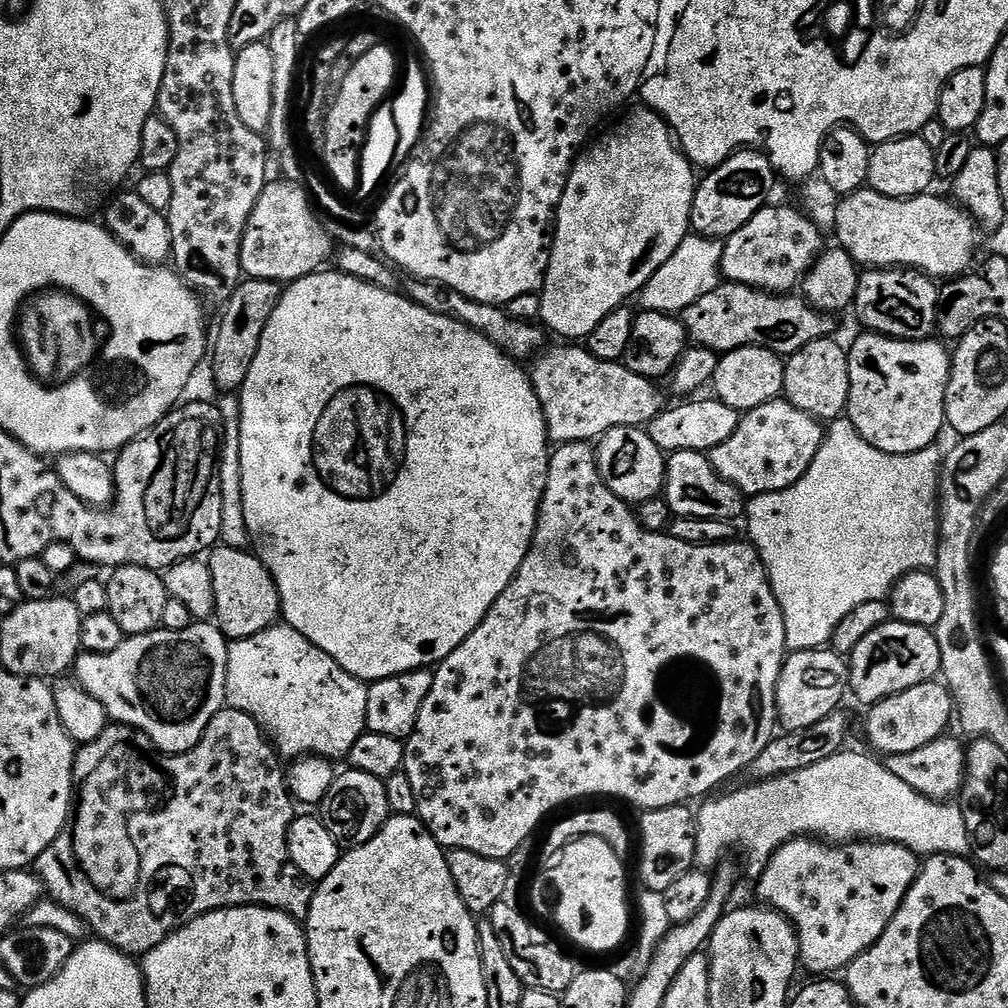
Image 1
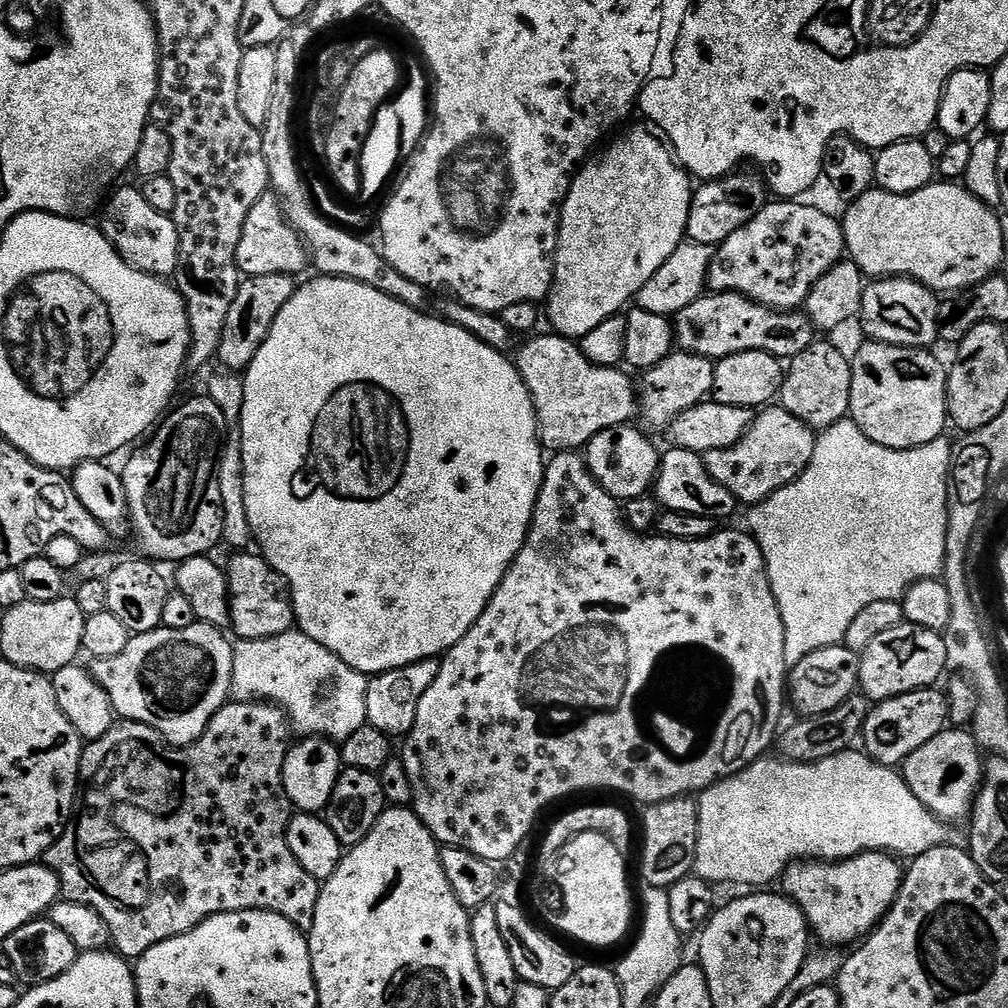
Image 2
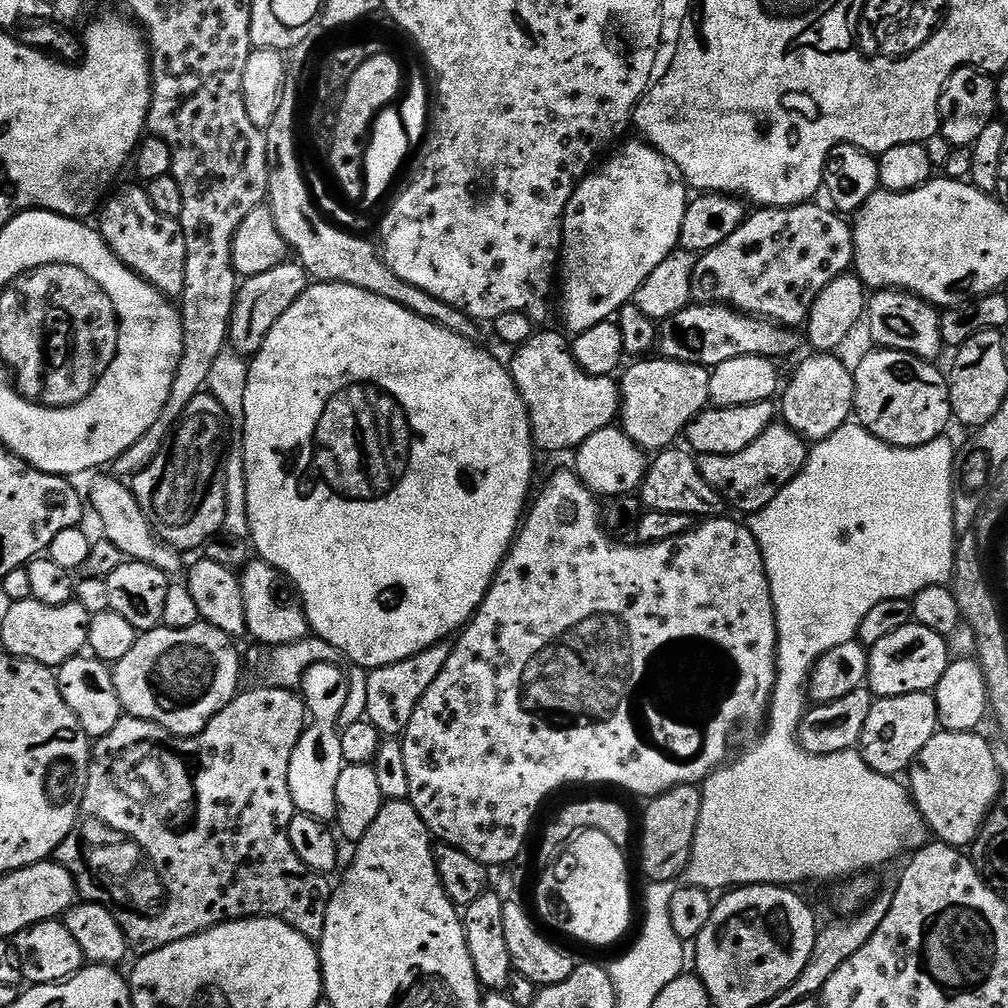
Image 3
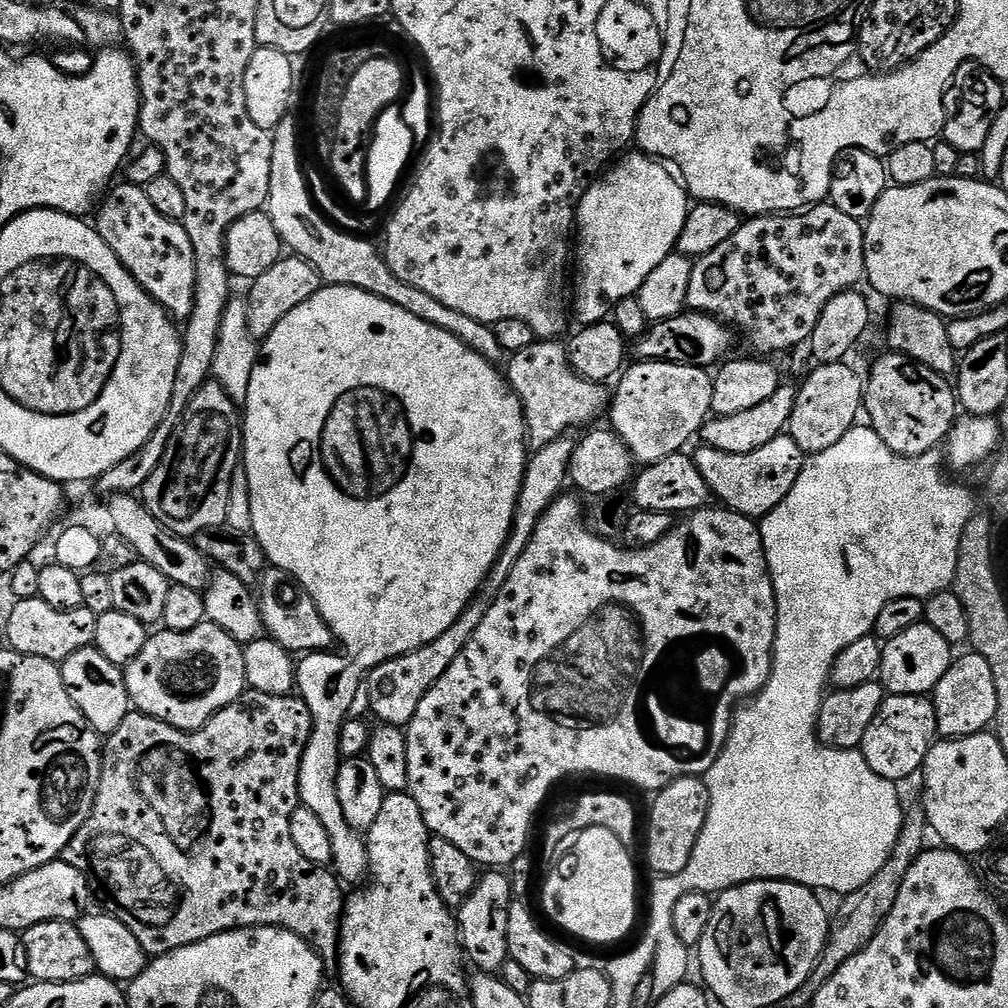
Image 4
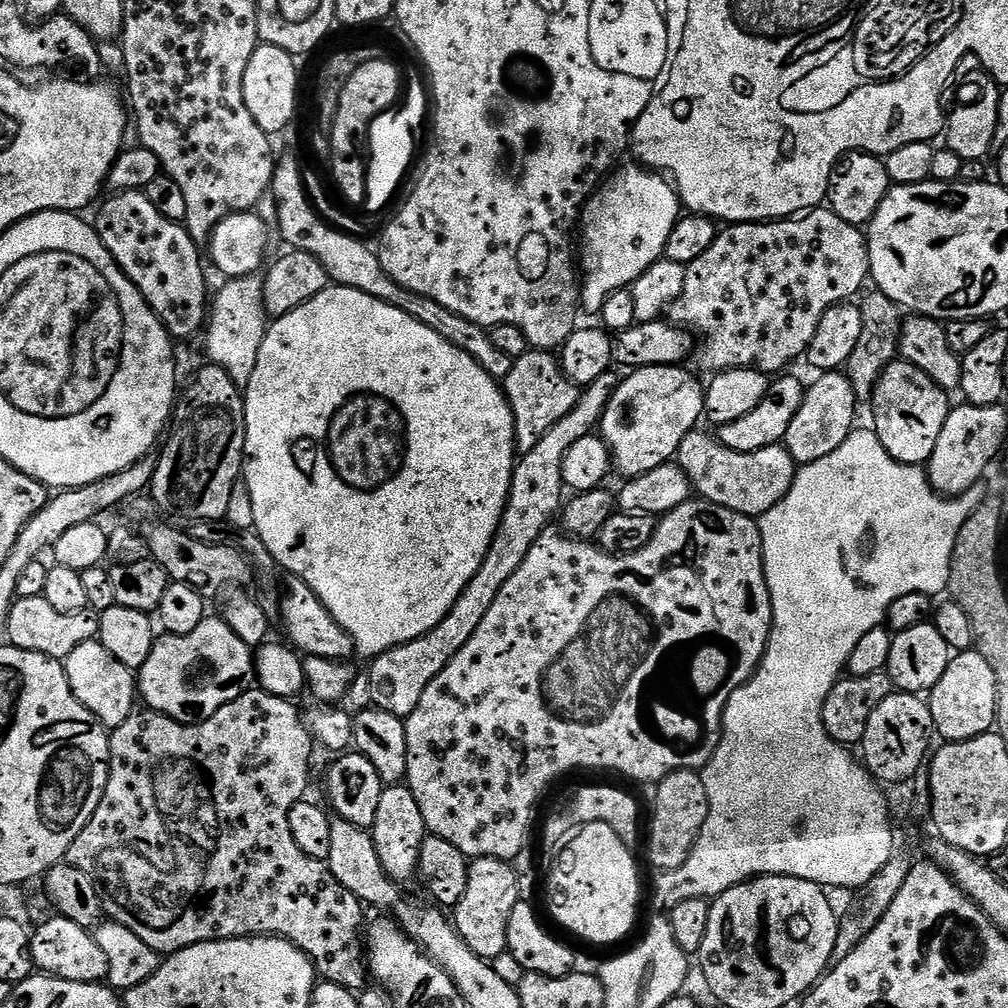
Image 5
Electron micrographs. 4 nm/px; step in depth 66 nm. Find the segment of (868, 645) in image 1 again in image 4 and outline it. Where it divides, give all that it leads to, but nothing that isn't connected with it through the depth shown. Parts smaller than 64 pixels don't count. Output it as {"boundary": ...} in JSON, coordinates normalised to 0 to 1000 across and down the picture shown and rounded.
{"boundary":[[[919,618],[903,621],[903,625],[895,625],[891,633],[880,636],[875,643],[875,657],[871,672],[877,680],[878,688],[887,690],[921,690],[932,679],[932,675],[939,667],[946,654],[945,640],[931,629]]]}

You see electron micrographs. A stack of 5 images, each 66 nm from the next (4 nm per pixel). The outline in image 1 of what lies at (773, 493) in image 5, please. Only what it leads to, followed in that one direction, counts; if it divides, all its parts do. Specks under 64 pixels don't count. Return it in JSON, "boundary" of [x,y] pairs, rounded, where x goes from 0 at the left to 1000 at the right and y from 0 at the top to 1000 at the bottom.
{"boundary":[[[771,395],[737,410],[732,427],[716,442],[708,442],[701,453],[720,478],[745,494],[788,482],[808,458],[818,432],[819,425],[814,418],[792,407],[784,398]]]}

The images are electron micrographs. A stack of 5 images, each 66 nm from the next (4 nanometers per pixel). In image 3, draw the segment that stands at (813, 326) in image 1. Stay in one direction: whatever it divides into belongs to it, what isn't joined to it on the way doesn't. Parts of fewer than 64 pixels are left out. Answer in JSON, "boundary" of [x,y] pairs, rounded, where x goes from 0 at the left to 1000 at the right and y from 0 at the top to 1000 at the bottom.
{"boundary":[[[688,300],[654,322],[653,349],[658,356],[695,361],[705,367],[716,359],[724,359],[724,355],[782,353],[794,341],[793,335],[786,329],[789,328],[785,324],[769,317],[755,317],[753,313],[732,310],[721,302]]]}

